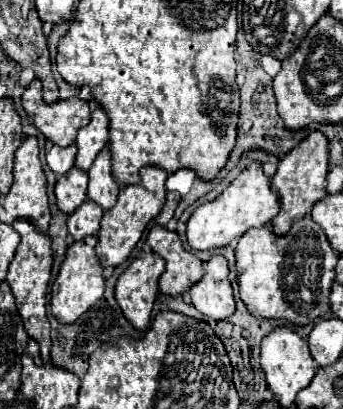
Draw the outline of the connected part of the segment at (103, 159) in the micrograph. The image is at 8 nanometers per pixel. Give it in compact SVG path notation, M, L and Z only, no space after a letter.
M109 149L101 151L95 159L95 163L89 169L89 187L87 187L87 199L97 203L101 209L111 209L119 195L119 183L115 183L111 175L111 153Z

